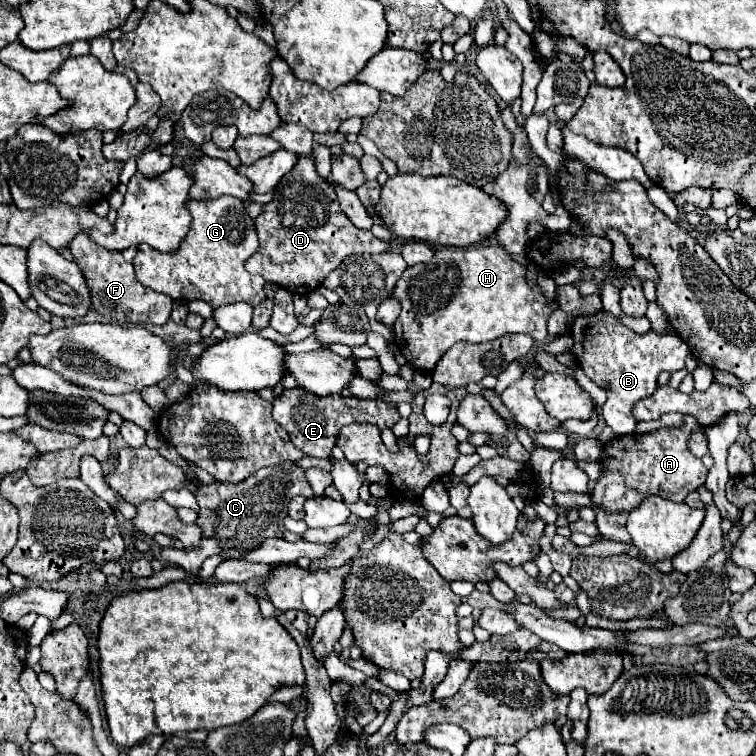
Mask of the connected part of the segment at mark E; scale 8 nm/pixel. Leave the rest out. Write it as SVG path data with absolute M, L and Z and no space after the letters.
M298 388L282 390L282 394L276 396L272 416L288 432L294 446L300 448L306 456L314 456L314 458L328 458L330 456L330 450L336 444L338 430L346 424L368 422L368 424L374 424L380 430L384 430L384 428L392 428L400 420L396 404L348 398L348 396L342 396L342 394L338 394L338 396L316 396L316 394L298 390Z

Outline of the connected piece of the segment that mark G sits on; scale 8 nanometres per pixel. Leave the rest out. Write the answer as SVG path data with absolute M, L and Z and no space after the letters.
M222 196L216 200L190 200L188 208L194 220L176 252L162 254L154 252L148 244L138 246L138 254L132 262L136 278L172 300L190 302L200 298L212 308L234 302L246 302L252 308L258 306L266 298L266 280L244 268L244 262L258 250L254 220L246 214L246 206L240 204L238 198Z

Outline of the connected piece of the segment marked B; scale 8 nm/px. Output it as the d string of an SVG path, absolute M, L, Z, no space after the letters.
M606 310L574 320L571 335L574 346L570 348L570 354L584 370L584 374L608 394L608 400L602 406L606 424L612 430L624 430L622 434L626 434L626 430L634 430L636 418L632 414L632 408L636 402L648 398L658 388L658 374L662 370L672 374L684 368L684 360L690 352L680 336L656 334L654 330L646 334L636 334Z

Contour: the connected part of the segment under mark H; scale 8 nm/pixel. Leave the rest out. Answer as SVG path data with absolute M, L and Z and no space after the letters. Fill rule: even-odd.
M448 246L434 252L432 260L442 262L406 268L394 288L394 296L402 300L394 342L402 348L414 348L414 354L404 354L410 366L432 372L444 352L460 340L490 342L504 334L528 334L536 342L546 338L548 318L558 310L558 300L548 304L542 290L526 282L526 266L512 260L502 246ZM444 266L452 268L454 280L440 280Z

